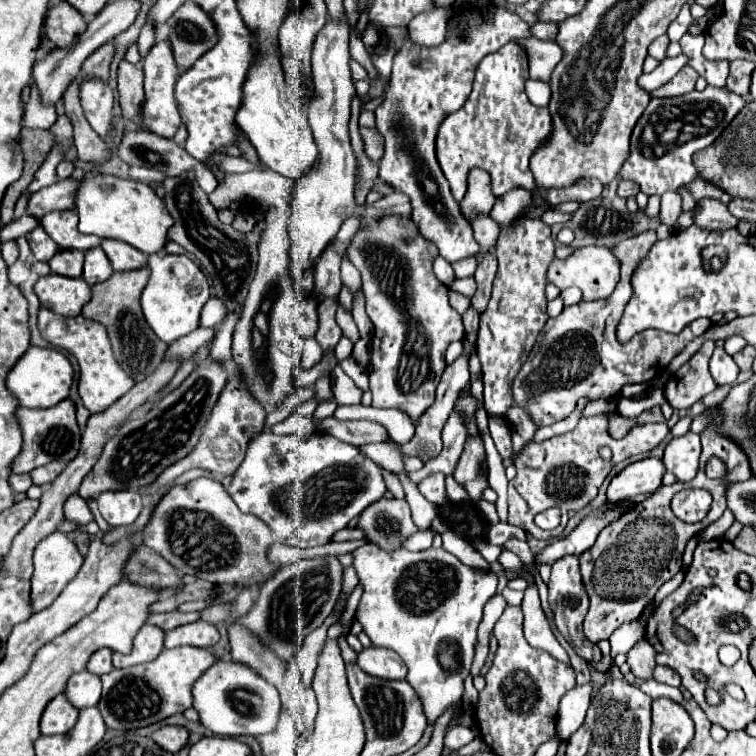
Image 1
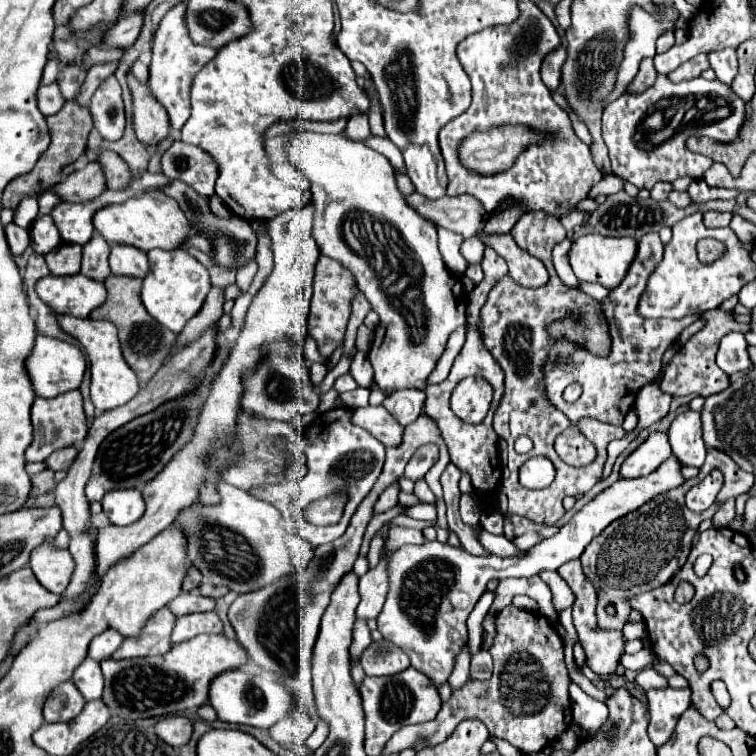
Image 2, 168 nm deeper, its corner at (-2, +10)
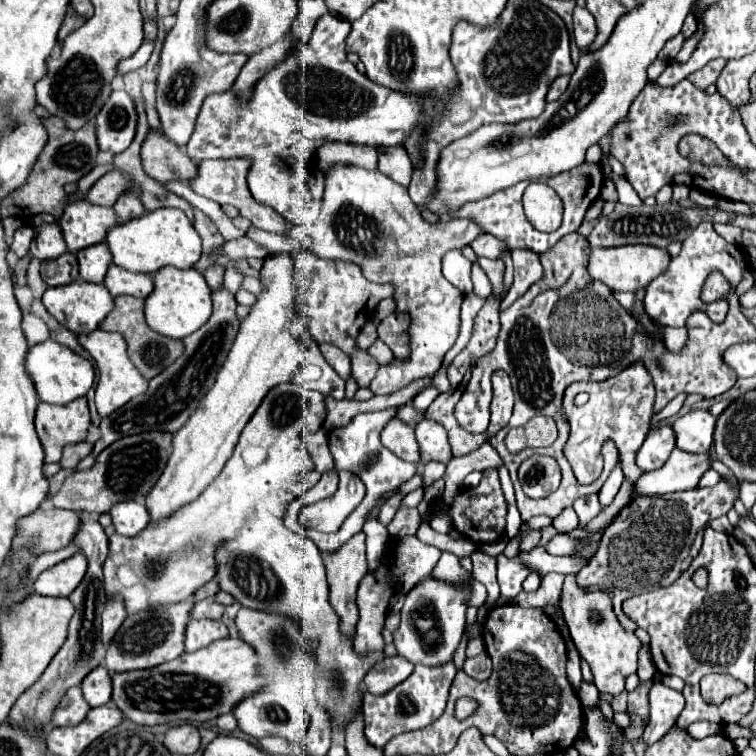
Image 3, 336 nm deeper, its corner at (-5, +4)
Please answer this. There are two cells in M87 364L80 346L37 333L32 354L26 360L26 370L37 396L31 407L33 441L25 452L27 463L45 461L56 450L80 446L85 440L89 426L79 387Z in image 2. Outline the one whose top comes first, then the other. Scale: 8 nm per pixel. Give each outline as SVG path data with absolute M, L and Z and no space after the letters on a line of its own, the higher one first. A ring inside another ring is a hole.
M37 333L32 354L26 360L26 370L36 396L51 399L79 389L87 364L87 357L80 346Z
M80 389L70 390L56 398L37 397L34 400L31 407L33 441L25 452L27 463L45 461L56 450L83 443L89 426L82 401Z

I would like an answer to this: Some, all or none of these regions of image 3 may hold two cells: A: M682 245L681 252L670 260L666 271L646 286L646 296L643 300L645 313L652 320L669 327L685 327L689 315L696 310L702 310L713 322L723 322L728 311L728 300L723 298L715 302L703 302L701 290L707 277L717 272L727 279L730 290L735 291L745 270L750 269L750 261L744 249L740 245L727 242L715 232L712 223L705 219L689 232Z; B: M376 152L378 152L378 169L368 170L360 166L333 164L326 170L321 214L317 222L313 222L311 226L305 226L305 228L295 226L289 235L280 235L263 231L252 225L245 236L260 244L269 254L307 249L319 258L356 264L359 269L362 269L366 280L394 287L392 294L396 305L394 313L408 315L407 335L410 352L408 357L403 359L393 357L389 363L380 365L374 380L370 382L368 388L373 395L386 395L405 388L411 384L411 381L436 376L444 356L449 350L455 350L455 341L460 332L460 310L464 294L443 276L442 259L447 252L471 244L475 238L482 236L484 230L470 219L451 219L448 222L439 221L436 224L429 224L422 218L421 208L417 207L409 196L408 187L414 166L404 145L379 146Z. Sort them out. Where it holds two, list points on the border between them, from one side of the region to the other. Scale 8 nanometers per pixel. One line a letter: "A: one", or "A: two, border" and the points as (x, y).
A: one
B: two, border (378, 170), (393, 178), (407, 187)

